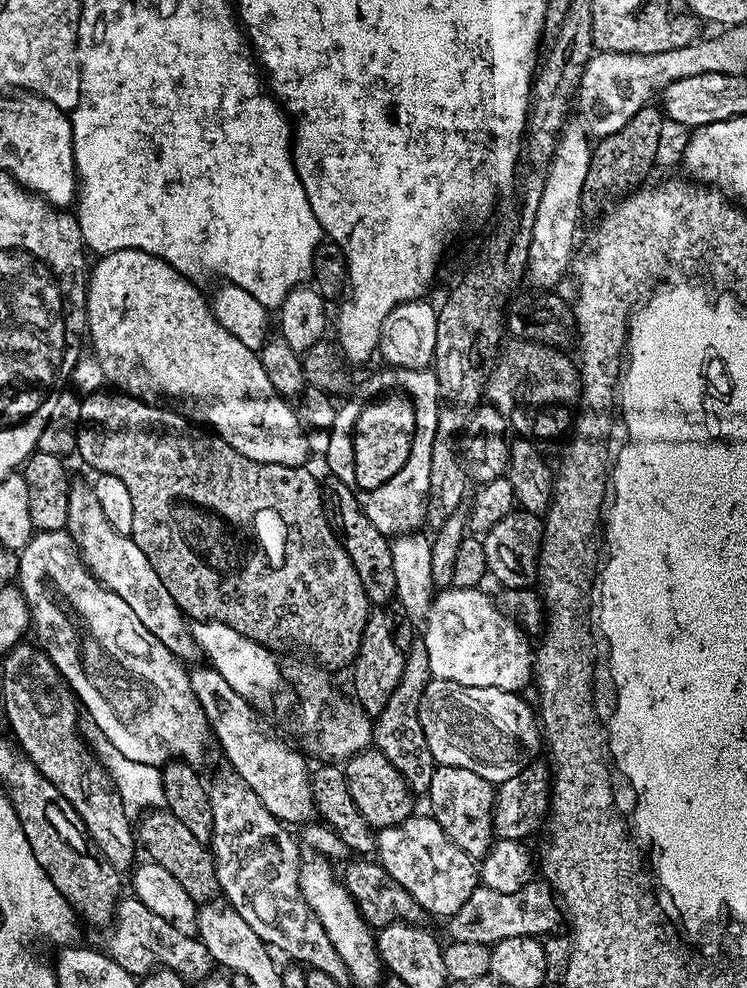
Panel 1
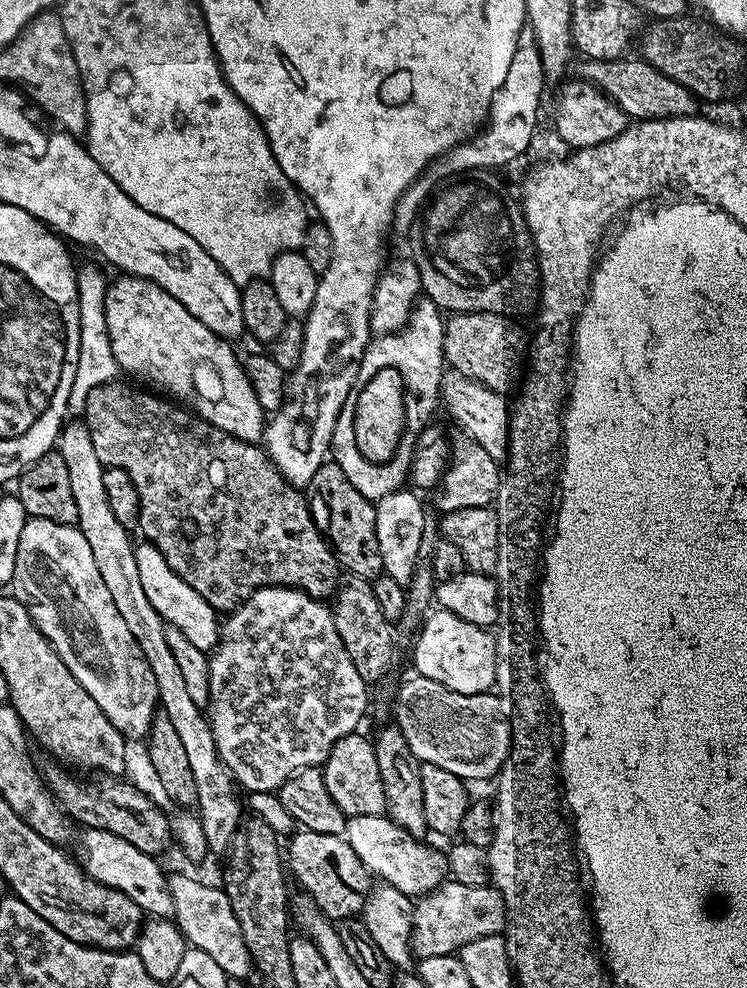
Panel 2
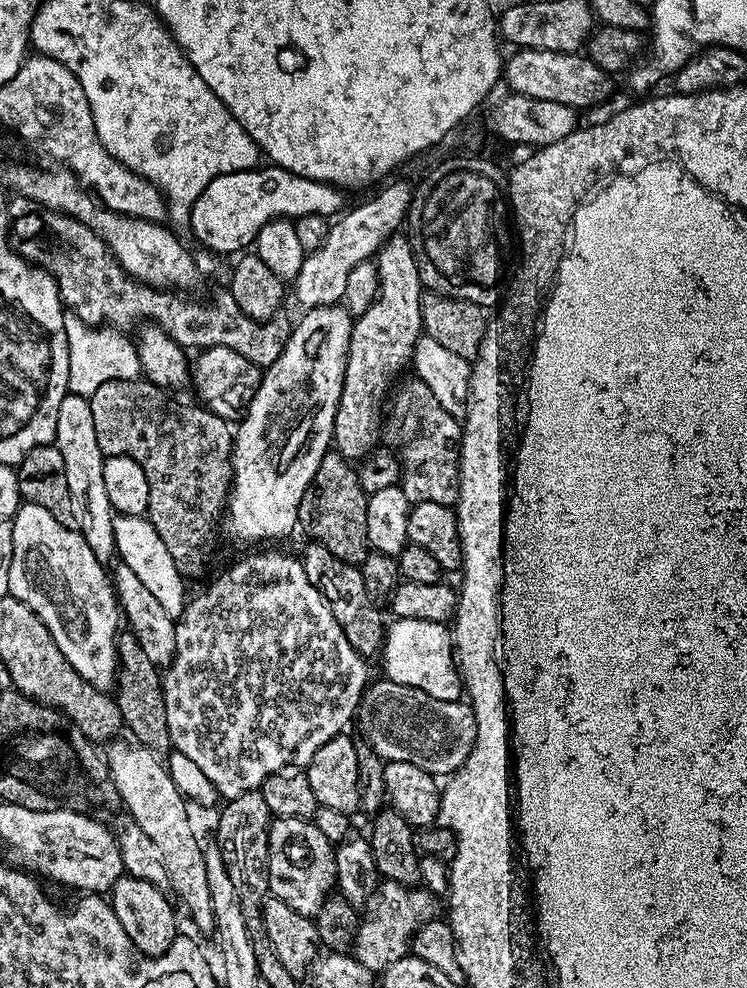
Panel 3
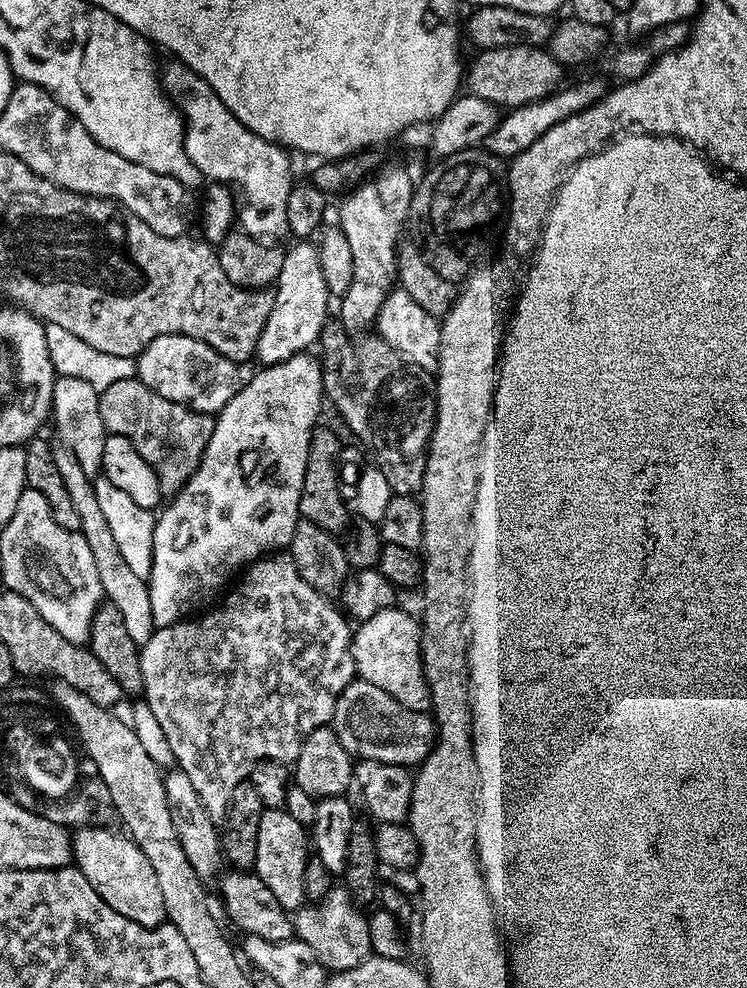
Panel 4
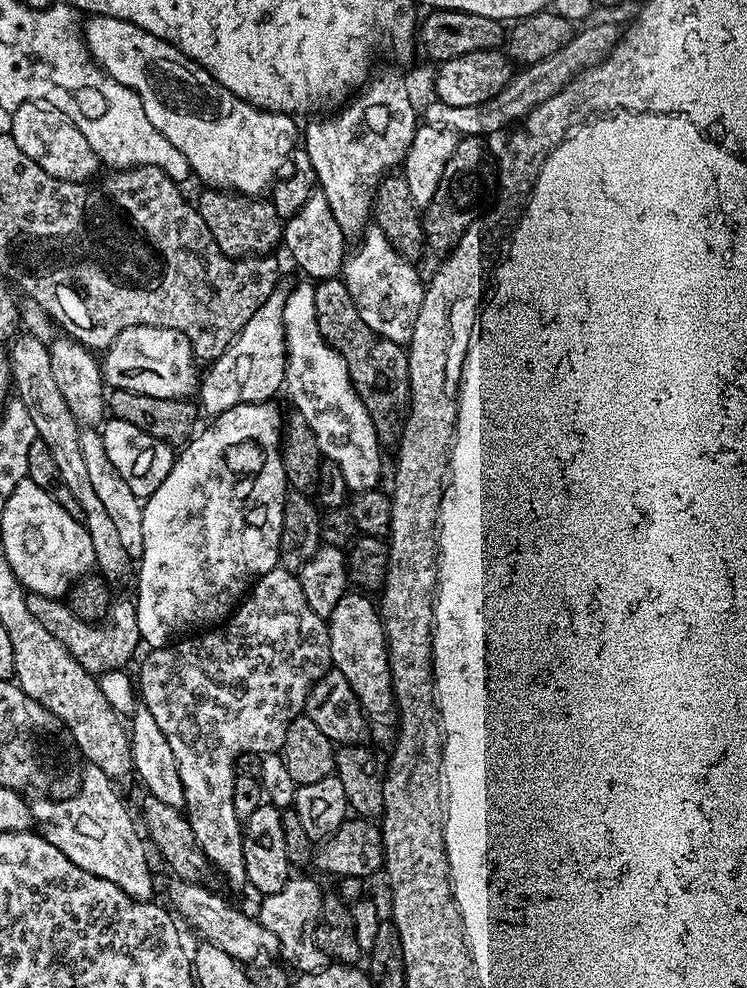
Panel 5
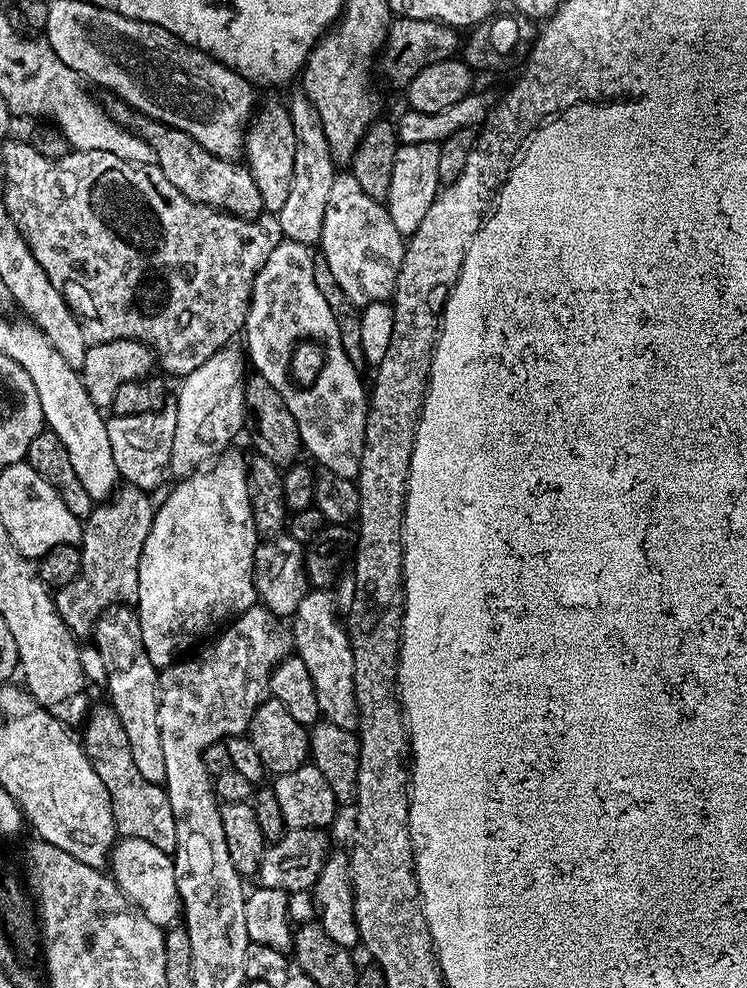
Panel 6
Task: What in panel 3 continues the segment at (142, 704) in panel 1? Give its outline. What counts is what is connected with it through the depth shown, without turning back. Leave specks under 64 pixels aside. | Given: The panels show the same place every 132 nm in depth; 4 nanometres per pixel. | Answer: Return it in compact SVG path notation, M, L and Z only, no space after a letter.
M21 503L11 522L14 530L14 558L10 558L9 593L25 603L42 620L57 643L58 650L86 682L104 692L115 689L118 667L116 637L121 627L119 624L122 624L122 613L116 602L113 581L109 573L108 576L104 573L105 565L96 557L94 550L90 550L86 538L79 530L62 526L62 522L54 522L54 517L42 510L42 506Z

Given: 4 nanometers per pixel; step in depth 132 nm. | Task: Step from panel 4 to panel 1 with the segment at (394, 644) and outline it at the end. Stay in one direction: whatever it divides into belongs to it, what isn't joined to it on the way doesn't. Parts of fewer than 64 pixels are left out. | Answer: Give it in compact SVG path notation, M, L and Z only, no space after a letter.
M445 588L435 593L436 601L432 604L432 609L428 612L428 625L424 628L422 639L426 646L426 654L430 662L430 670L432 675L438 679L448 679L450 682L460 683L462 686L468 687L496 687L501 688L506 692L520 692L524 687L529 687L530 681L533 679L533 645L528 645L529 637L526 635L523 628L520 627L517 621L508 616L498 605L497 601L491 596L488 597L484 590L480 588Z

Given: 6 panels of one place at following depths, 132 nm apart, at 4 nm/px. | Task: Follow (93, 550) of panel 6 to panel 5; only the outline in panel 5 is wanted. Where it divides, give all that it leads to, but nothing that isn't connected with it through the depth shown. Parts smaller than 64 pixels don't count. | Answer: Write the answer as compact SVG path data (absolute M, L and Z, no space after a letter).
M27 593L25 597L27 610L34 615L35 620L58 638L66 646L68 653L92 676L98 678L101 674L116 670L123 671L128 666L126 664L133 658L138 646L141 647L135 605L131 601L115 603L110 610L110 626L106 626L81 620L67 603L57 597L36 593Z

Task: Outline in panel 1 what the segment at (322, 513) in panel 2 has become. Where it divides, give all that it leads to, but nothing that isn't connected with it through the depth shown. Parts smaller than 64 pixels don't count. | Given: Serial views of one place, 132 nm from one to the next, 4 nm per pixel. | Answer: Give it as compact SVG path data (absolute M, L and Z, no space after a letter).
M333 476L328 480L328 484L326 482L324 486L324 492L328 499L328 513L333 527L338 533L344 549L350 555L350 560L354 565L354 570L358 573L358 578L361 579L362 588L367 594L369 603L374 606L386 606L395 599L397 586L391 543L370 522L361 508L353 487Z

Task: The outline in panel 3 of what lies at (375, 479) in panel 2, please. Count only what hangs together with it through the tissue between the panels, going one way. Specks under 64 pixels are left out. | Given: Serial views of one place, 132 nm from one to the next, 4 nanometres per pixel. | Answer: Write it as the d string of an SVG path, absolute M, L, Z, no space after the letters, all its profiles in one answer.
M400 235L389 236L375 257L380 291L372 305L352 322L346 374L336 411L334 433L335 451L351 462L364 460L376 448L380 432L382 436L380 399L389 395L390 385L397 379L396 372L409 367L416 351L416 341L422 335L424 319L420 313L420 267L416 265L416 255L412 253L411 239L407 235Z

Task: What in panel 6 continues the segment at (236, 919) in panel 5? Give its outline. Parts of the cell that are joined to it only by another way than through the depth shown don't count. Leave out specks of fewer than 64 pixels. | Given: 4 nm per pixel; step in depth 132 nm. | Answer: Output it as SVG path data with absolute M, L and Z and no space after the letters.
M125 836L117 839L110 853L110 872L123 895L139 907L152 924L168 928L179 919L182 905L177 894L175 861L169 853L142 842L142 838Z

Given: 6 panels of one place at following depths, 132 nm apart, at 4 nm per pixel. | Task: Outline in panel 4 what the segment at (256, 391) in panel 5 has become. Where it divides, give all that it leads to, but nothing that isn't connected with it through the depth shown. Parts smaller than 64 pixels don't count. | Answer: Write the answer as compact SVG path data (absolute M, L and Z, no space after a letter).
M296 242L292 249L289 247L285 251L282 274L276 279L274 291L274 310L270 310L270 318L256 343L255 359L261 360L259 363L264 366L277 364L299 352L308 352L329 323L330 293L320 269L320 254L315 243Z

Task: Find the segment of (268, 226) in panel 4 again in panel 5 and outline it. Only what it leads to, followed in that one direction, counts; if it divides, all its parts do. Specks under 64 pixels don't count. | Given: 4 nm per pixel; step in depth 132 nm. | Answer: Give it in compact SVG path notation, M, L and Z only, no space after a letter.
M93 15L83 25L84 42L97 66L114 82L133 88L146 110L154 130L163 134L186 158L189 169L216 190L231 190L242 196L259 197L268 183L281 175L288 155L298 148L298 128L287 112L268 112L238 98L222 86L201 64L195 64L181 48L158 38L138 26L113 16Z

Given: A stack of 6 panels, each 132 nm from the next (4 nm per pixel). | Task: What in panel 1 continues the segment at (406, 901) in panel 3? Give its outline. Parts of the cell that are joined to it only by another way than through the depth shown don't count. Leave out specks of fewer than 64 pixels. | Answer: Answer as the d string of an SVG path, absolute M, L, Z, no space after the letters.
M536 883L524 884L514 890L514 894L497 892L483 885L477 887L461 908L447 919L448 938L451 941L478 942L489 946L500 942L502 938L544 938L547 932L559 926L560 920L562 924L562 908L547 883Z

